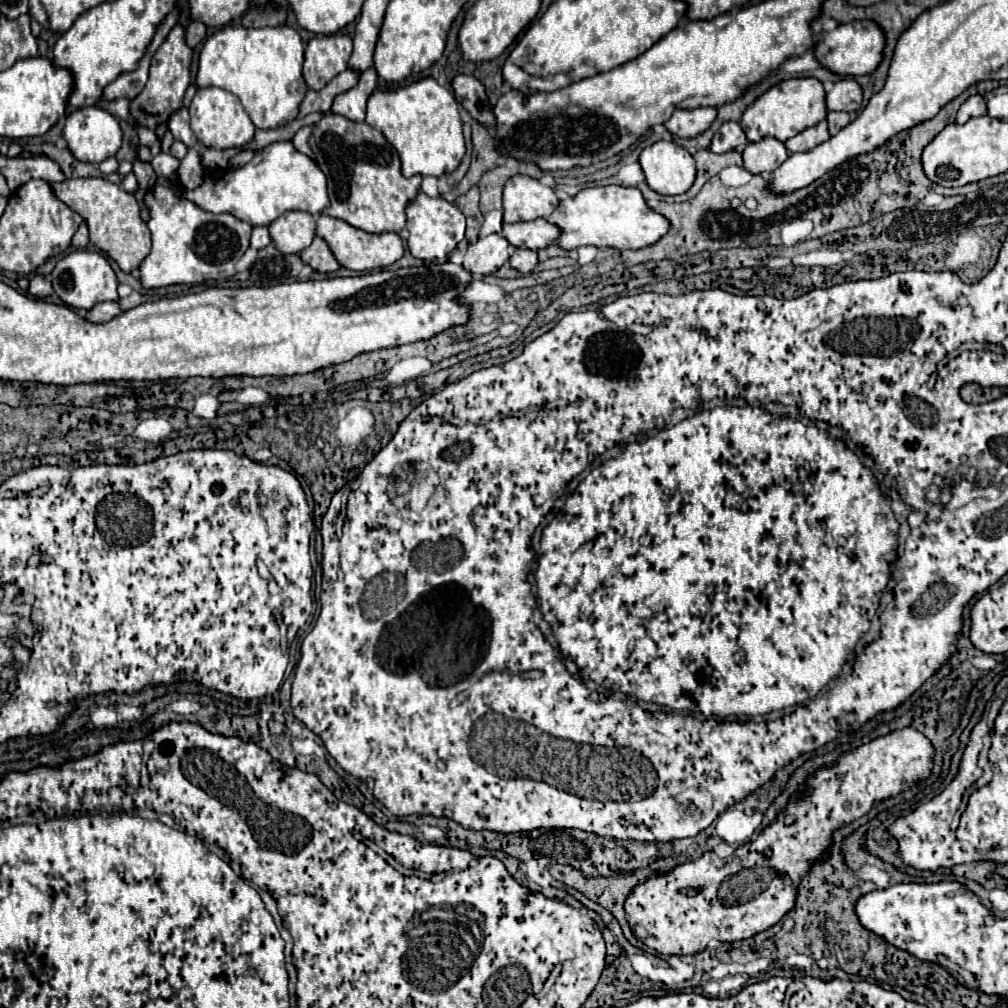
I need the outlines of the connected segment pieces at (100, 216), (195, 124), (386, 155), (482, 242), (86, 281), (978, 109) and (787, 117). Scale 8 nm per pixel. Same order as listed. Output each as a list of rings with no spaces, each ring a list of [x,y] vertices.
[[[77,178],[51,182],[51,188],[61,202],[65,202],[71,210],[81,214],[81,218],[87,222],[93,246],[111,256],[123,272],[135,272],[139,268],[139,264],[151,252],[151,232],[139,216],[141,206],[133,194],[121,190],[119,186],[103,178]]]
[[[207,88],[207,90],[197,90],[193,96],[193,102],[189,106],[191,114],[191,130],[197,136],[197,140],[215,150],[227,150],[227,148],[241,148],[243,144],[253,140],[255,134],[255,124],[243,110],[239,98],[235,94],[221,90],[221,88]]]
[[[327,114],[313,126],[303,126],[293,136],[293,146],[323,170],[329,184],[329,208],[325,216],[345,220],[365,232],[401,232],[405,228],[405,206],[419,192],[421,176],[405,178],[395,148],[367,122],[351,122],[339,114]]]
[[[491,234],[487,238],[479,238],[475,244],[469,244],[467,252],[465,252],[465,260],[463,260],[463,268],[469,270],[471,274],[495,274],[505,262],[509,260],[509,242],[505,238],[501,238],[499,234]]]
[[[75,250],[67,256],[63,256],[53,272],[51,272],[51,282],[55,294],[71,308],[93,308],[99,302],[105,300],[119,300],[117,298],[117,276],[109,264],[109,260],[93,250]]]
[[[971,96],[971,98],[967,98],[965,102],[963,102],[963,106],[959,108],[959,112],[957,112],[957,122],[959,124],[965,124],[967,120],[971,120],[971,118],[977,118],[977,116],[983,116],[987,112],[987,108],[985,108],[985,98],[983,96]]]
[[[789,78],[775,86],[771,86],[765,94],[761,94],[741,118],[741,128],[749,142],[757,142],[765,136],[773,136],[781,142],[797,136],[799,132],[815,126],[827,116],[825,108],[825,90],[817,78]]]

